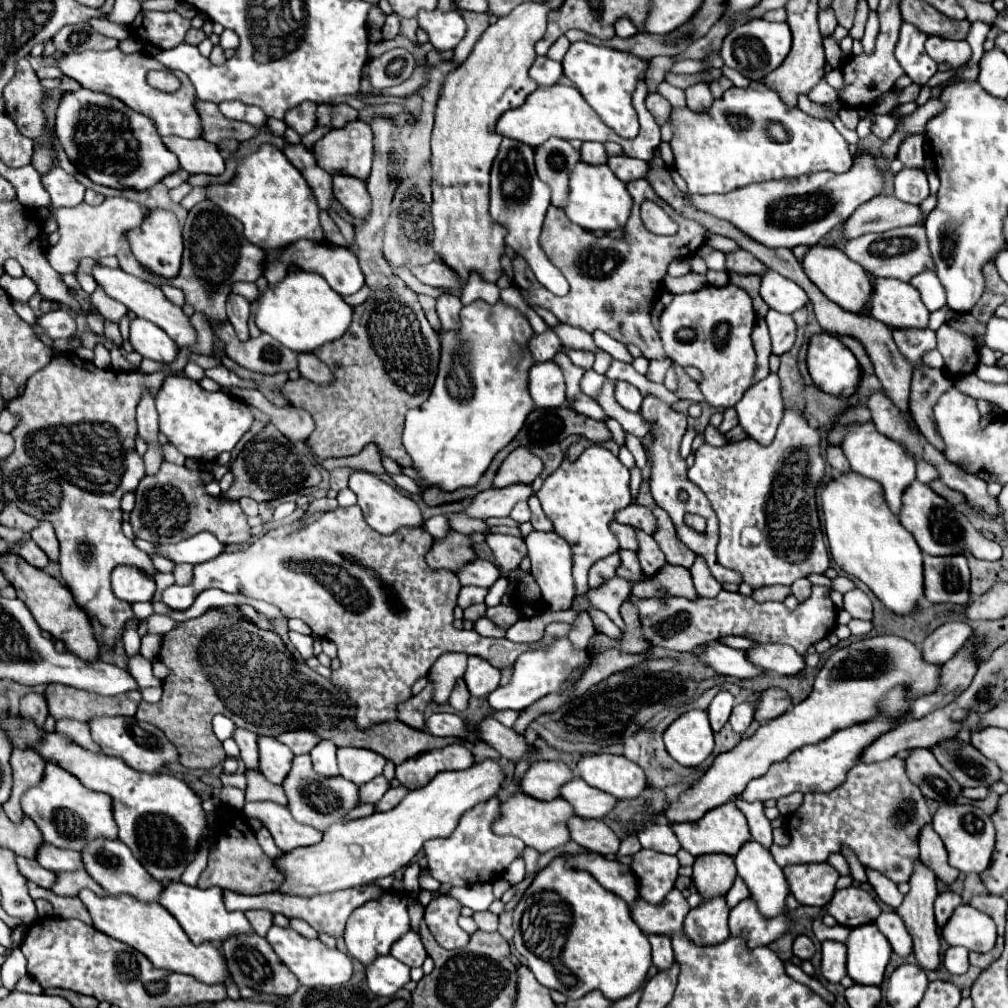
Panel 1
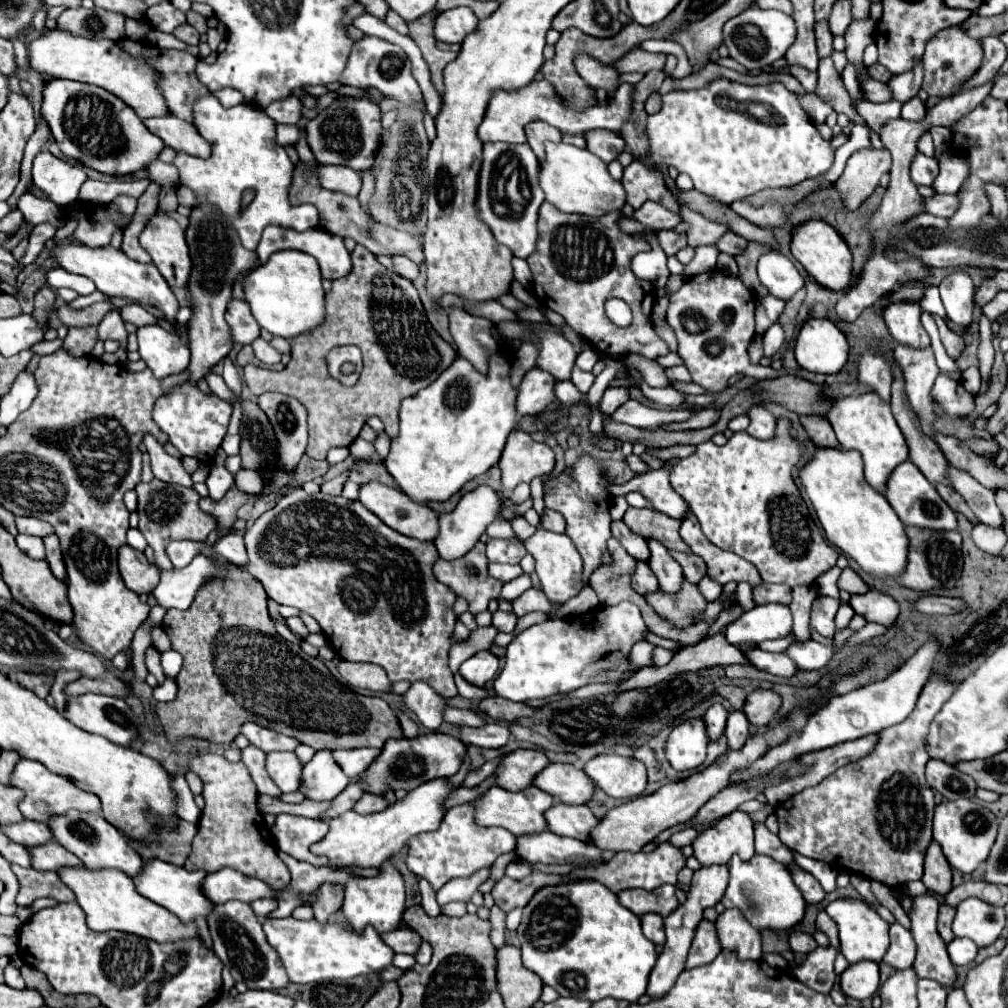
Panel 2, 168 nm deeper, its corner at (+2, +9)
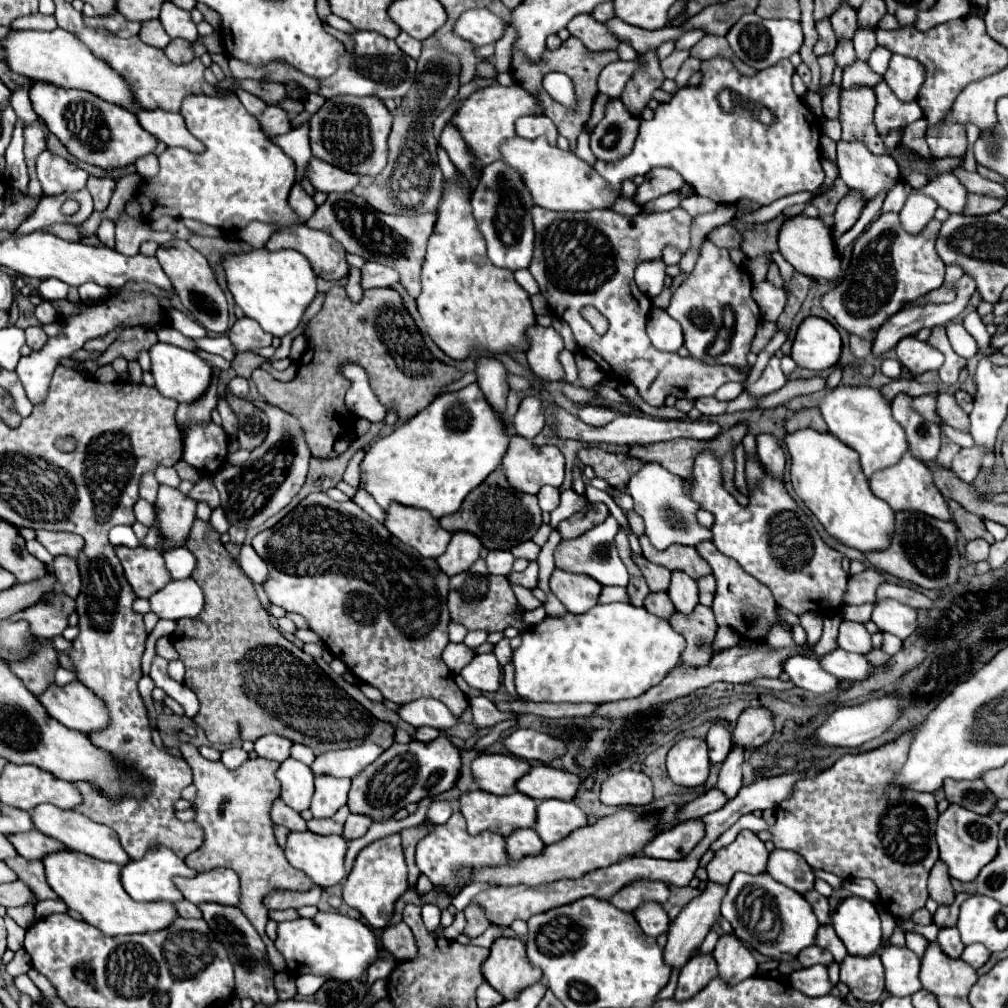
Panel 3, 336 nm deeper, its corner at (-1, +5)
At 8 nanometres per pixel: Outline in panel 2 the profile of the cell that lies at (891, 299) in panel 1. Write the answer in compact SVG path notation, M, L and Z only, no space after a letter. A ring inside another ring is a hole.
M893 301L883 309L885 323L889 327L891 337L897 343L911 347L927 347L929 335L925 333L919 317L921 307L917 301Z

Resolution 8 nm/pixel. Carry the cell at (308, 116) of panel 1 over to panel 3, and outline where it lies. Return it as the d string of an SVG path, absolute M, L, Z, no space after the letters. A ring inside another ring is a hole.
M268 105L258 115L258 123L260 123L262 131L268 137L276 137L276 135L282 135L282 133L288 133L290 131L290 121L288 121L286 111L280 109L280 107L274 107L274 105Z

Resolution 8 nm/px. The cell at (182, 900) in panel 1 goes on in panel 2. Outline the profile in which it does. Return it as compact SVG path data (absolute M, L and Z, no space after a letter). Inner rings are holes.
M153 859L149 865L145 865L145 869L133 877L133 883L137 887L137 891L155 901L157 905L169 909L171 913L175 913L183 923L195 921L197 917L209 917L209 913L213 913L213 903L207 899L207 895L201 889L203 879L207 877L205 871L185 871L183 867L177 867L173 863L165 863L161 859Z

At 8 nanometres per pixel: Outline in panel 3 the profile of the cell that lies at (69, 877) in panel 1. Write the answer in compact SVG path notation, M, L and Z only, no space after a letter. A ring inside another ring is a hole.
M32 829L32 833L14 833L12 837L8 837L8 841L14 845L14 849L18 851L18 855L26 857L26 859L42 859L48 853L56 853L62 851L64 845L36 829Z

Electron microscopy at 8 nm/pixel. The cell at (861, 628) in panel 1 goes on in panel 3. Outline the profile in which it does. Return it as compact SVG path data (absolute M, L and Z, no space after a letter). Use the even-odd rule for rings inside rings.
M884 633L884 645L882 645L882 651L886 651L886 653L894 655L894 653L898 653L898 651L900 651L900 647L902 647L902 641L900 641L898 637Z

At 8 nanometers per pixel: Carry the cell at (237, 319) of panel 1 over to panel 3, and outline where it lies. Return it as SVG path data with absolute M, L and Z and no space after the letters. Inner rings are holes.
M242 317L234 323L234 327L228 331L230 341L234 343L234 347L242 353L248 349L256 349L256 347L268 347L272 345L272 335L264 333L260 329L260 325L254 319Z

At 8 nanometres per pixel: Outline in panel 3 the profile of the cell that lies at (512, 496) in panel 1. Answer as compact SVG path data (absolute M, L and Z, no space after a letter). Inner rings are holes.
M454 533L448 549L436 559L436 563L448 577L454 577L464 569L470 569L470 565L480 557L480 551L482 545L478 537L472 537L470 533Z

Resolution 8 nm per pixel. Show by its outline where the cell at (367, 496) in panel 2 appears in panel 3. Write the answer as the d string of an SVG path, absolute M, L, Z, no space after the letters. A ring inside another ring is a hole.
M392 503L386 513L388 531L404 545L414 547L424 557L440 557L450 543L452 533L440 527L428 511Z

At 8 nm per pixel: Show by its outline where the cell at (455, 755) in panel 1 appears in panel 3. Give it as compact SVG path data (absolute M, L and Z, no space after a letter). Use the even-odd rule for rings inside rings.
M440 735L434 741L410 741L406 745L394 743L374 763L352 779L348 793L348 809L356 815L372 817L372 821L386 821L394 817L408 803L420 803L426 797L436 797L454 787L460 773L460 751L448 737Z

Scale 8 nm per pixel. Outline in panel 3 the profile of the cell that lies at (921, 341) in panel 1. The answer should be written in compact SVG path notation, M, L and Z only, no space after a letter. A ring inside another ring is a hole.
M904 393L896 395L892 401L892 417L900 427L904 427L910 453L926 463L934 463L940 451L940 425L922 419L910 407L910 401L912 397Z

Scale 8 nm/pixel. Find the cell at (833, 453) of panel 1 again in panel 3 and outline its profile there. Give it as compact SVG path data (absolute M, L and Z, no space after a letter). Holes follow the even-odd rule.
M816 407L800 409L800 411L796 411L792 417L784 419L784 429L786 429L788 433L798 431L798 429L802 429L802 427L812 427L812 429L816 429L816 431L828 431L828 427L826 427L826 423L824 423L824 419L820 417L820 411L818 411Z

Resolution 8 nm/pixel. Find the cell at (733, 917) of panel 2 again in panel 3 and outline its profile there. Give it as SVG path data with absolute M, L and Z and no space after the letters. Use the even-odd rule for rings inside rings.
M734 935L720 937L712 957L718 965L718 977L728 985L736 985L758 971L752 953Z

